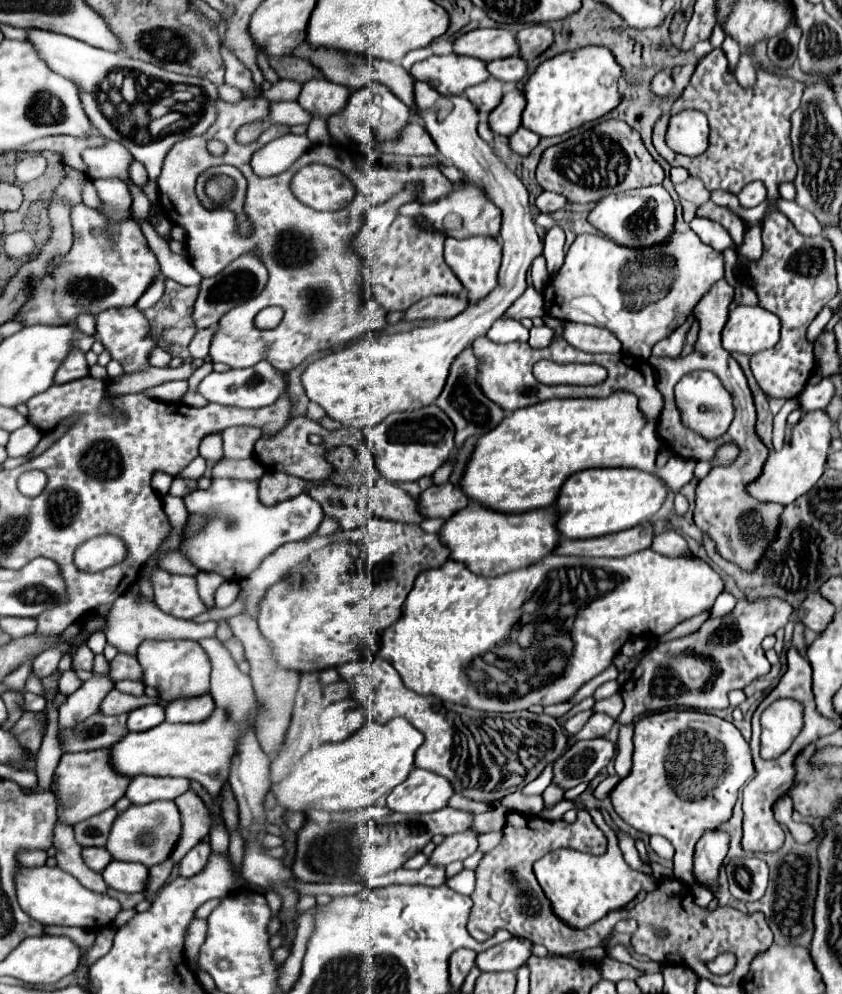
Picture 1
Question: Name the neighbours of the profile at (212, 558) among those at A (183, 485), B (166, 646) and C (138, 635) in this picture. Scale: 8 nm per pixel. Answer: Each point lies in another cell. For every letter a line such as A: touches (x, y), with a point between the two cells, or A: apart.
A: touches (190, 492)
B: apart
C: apart

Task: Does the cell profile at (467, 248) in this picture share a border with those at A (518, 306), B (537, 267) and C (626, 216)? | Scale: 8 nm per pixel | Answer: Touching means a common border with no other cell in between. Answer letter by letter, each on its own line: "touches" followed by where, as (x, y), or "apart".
A: apart
B: apart
C: apart

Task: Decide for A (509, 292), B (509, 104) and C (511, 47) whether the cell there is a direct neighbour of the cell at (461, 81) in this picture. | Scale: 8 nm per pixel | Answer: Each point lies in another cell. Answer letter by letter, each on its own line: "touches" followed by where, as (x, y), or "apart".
A: touches (436, 90)
B: apart
C: touches (469, 56)

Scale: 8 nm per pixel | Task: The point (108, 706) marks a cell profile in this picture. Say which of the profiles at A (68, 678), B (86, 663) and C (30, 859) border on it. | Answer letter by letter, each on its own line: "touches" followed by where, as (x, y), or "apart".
A: apart
B: apart
C: apart

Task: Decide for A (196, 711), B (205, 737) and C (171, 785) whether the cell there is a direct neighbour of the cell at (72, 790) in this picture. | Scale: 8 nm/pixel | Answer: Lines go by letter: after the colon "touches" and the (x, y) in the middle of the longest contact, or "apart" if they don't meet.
A: apart
B: touches (114, 769)
C: touches (127, 787)

